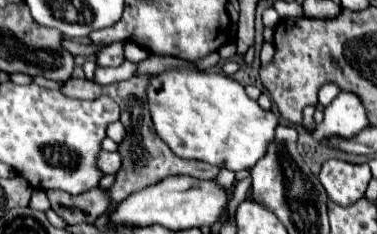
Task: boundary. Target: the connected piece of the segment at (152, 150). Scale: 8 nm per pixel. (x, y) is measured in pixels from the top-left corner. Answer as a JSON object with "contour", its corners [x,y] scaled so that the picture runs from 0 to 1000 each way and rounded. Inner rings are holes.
{"contour":[[[358,316],[342,342],[326,350],[305,350],[305,359],[284,359],[268,368],[247,342],[231,333],[183,333],[178,350],[162,359],[162,402],[183,410],[183,419],[225,419],[225,427],[252,427],[263,410],[289,410],[300,419],[316,462],[321,462],[321,521],[337,547],[337,590],[316,615],[316,658],[326,675],[326,709],[310,735],[310,778],[289,803],[289,829],[300,846],[300,880],[310,880],[310,863],[332,855],[342,829],[416,786],[427,769],[438,769],[443,752],[507,752],[507,761],[533,761],[533,769],[560,769],[576,752],[581,718],[560,709],[549,692],[528,692],[528,684],[485,684],[475,667],[464,667],[454,650],[454,632],[416,581],[406,513],[395,496],[395,453],[390,453],[390,368],[395,368],[401,316]]]}

